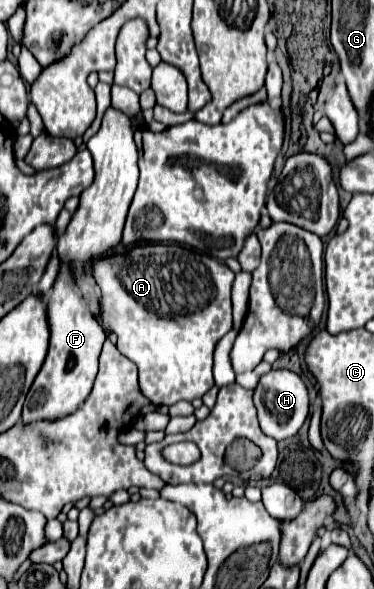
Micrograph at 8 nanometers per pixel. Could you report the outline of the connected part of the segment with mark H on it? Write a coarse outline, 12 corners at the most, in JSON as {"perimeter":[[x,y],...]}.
{"perimeter":[[272,369],[254,389],[258,421],[276,441],[310,415],[308,387]]}

